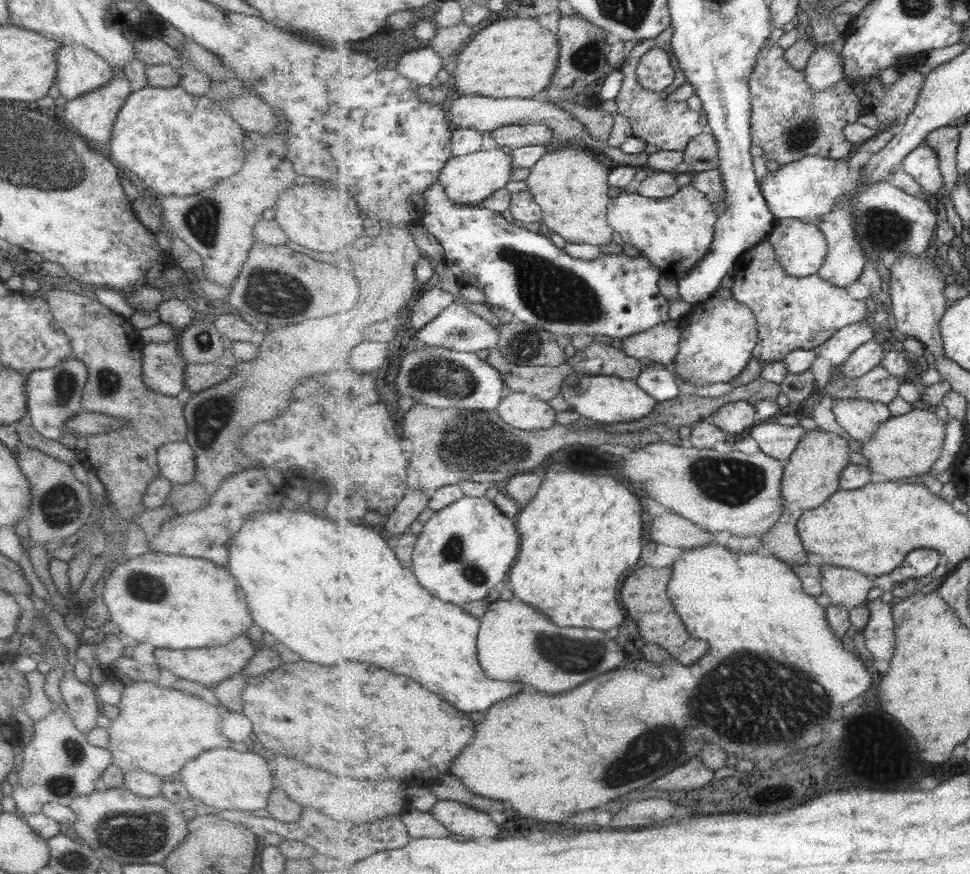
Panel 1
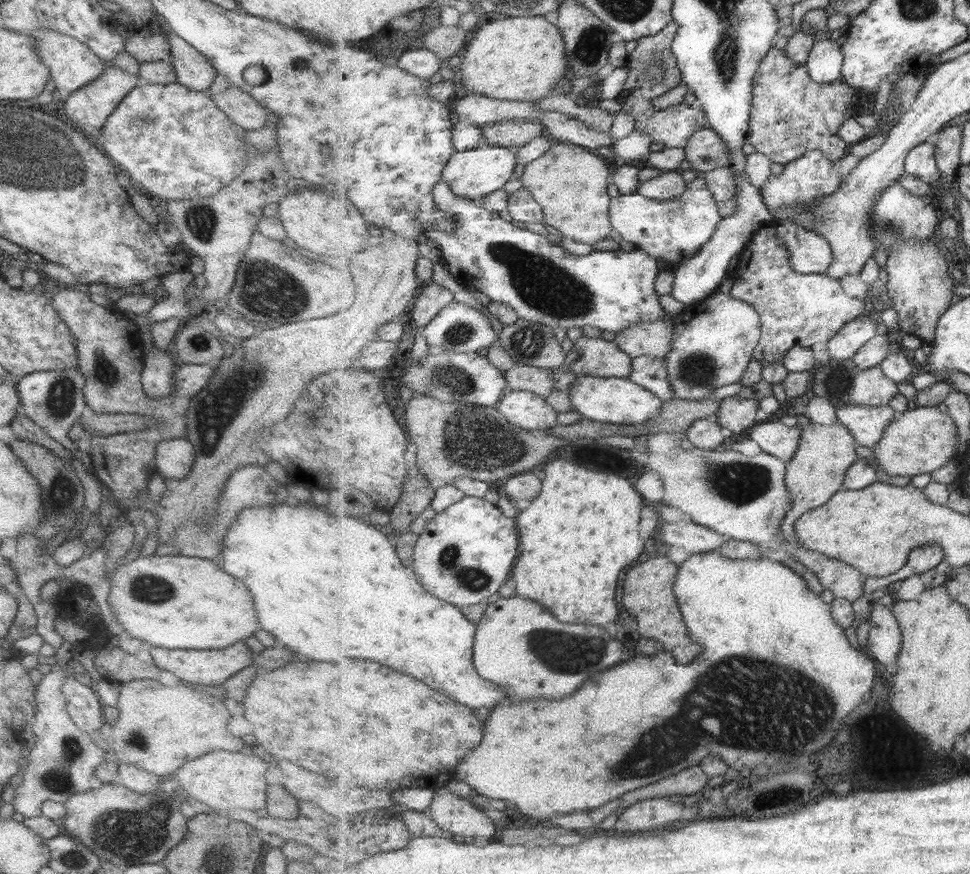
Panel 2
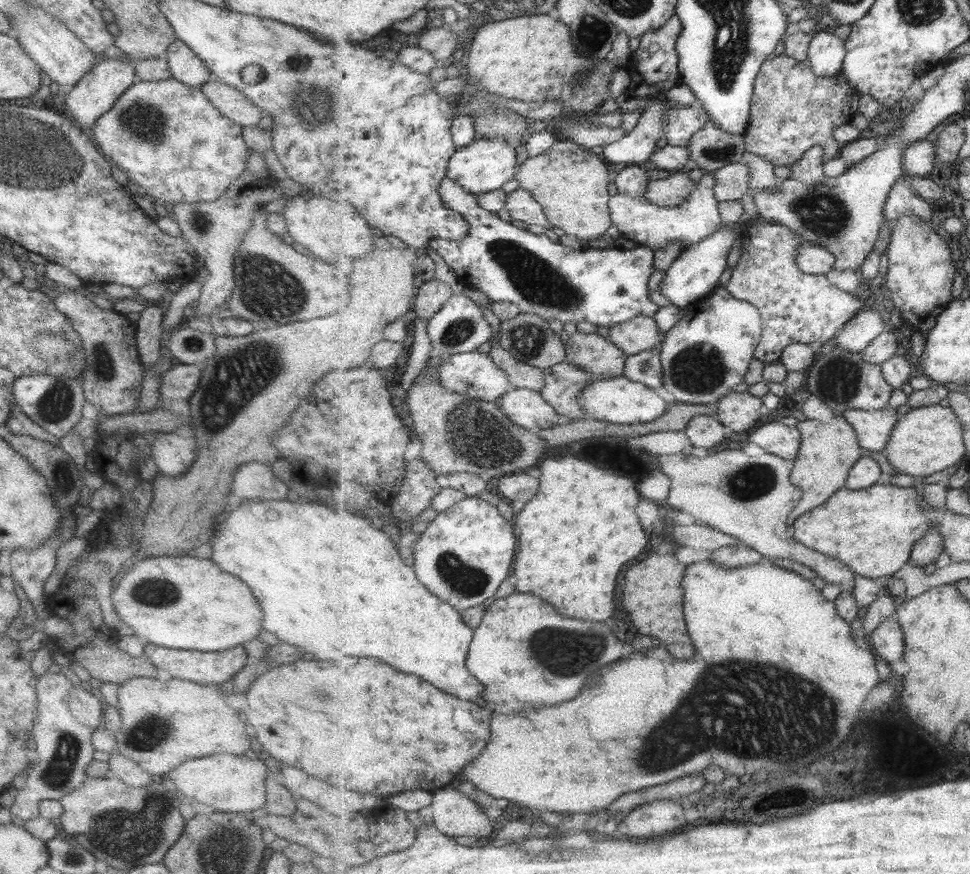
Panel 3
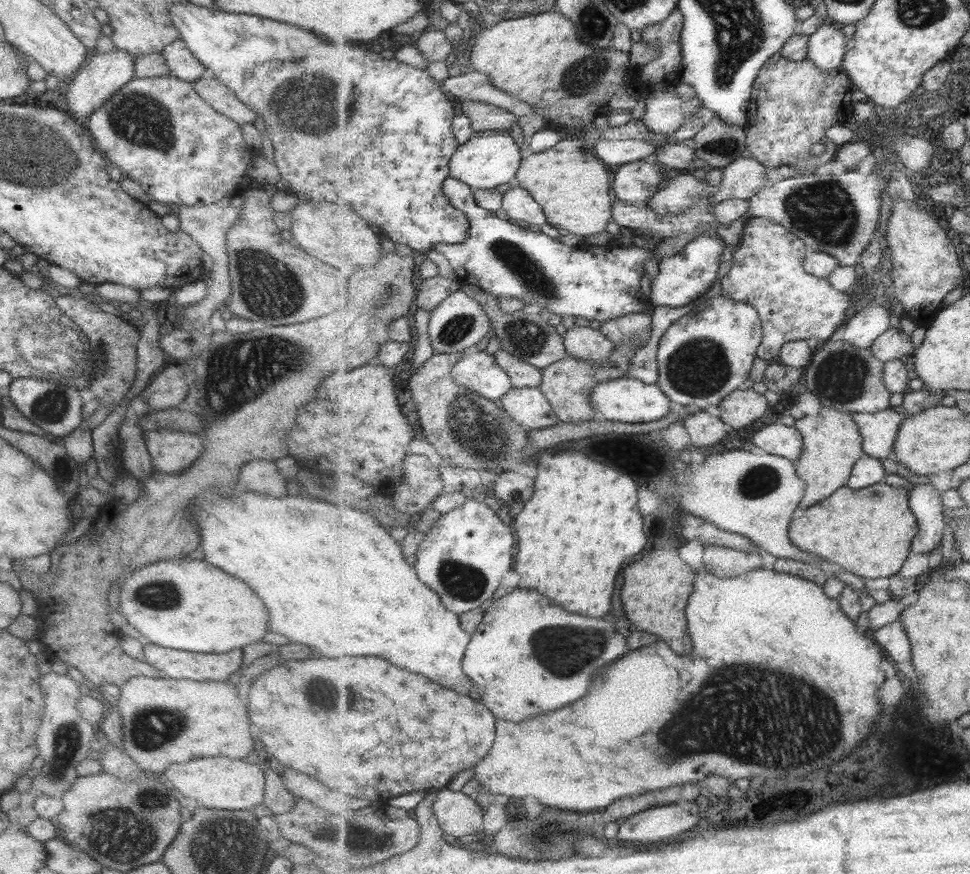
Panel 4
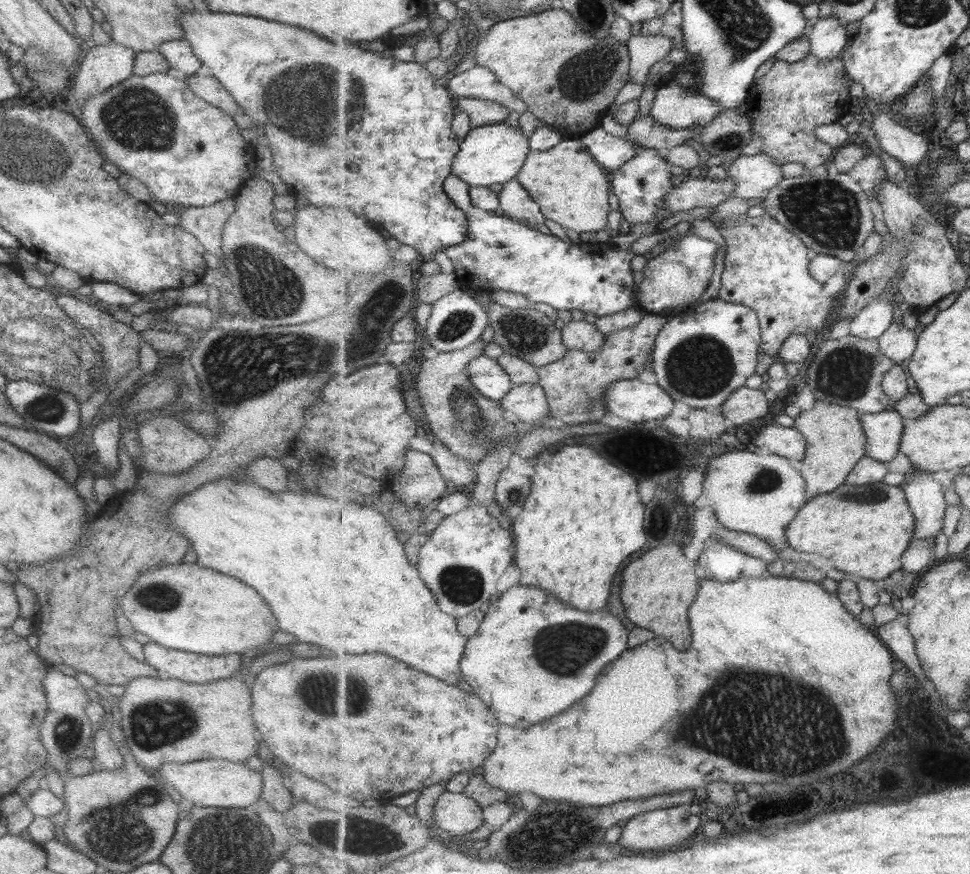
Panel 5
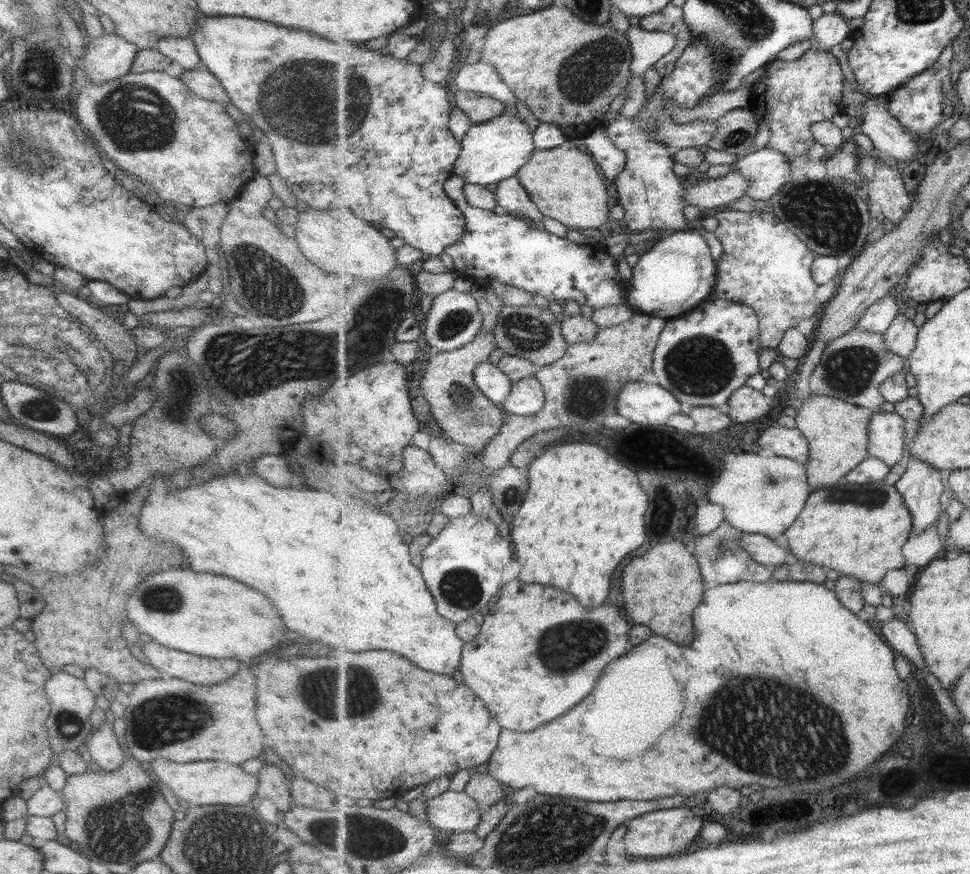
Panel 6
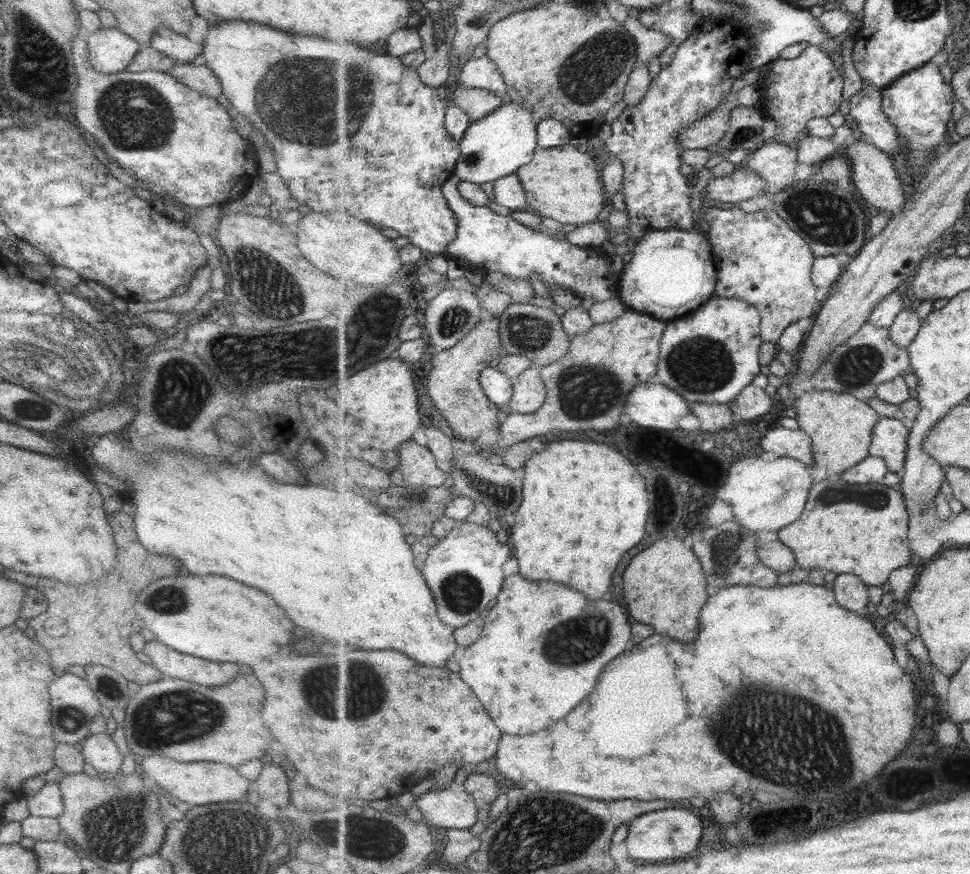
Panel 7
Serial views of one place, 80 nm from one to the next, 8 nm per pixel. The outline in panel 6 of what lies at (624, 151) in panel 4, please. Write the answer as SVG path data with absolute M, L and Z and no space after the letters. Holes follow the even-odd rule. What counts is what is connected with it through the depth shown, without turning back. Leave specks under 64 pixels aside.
M603 128L590 134L584 142L612 187L618 176L626 169L625 152L615 146L612 138L607 131L603 131Z

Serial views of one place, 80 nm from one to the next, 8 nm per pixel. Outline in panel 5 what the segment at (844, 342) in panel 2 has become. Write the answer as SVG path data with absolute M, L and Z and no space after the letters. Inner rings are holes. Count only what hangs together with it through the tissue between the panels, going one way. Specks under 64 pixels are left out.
M874 300L850 321L850 332L862 339L878 339L893 324L895 310L887 300Z

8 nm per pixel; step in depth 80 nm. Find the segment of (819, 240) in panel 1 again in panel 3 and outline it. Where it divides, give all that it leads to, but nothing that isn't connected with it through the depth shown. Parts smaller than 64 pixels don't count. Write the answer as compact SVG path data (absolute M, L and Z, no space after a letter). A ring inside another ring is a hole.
M797 235L797 236L800 236L800 239L801 239L801 249L800 249L799 255L797 256L797 264L800 265L800 270L802 272L809 273L809 274L814 274L814 275L827 275L830 271L833 271L835 269L835 267L836 267L836 257L831 252L829 252L829 250L821 247L821 244L813 243L811 241L805 241L805 239L803 239L803 237L801 237L801 235Z

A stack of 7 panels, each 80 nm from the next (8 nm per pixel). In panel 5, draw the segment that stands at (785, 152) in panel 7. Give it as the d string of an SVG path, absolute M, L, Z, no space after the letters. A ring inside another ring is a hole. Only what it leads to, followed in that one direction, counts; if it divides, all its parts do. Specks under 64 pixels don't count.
M765 153L741 155L729 163L728 176L736 182L735 197L754 202L769 196L780 182L783 182L783 168L775 157Z

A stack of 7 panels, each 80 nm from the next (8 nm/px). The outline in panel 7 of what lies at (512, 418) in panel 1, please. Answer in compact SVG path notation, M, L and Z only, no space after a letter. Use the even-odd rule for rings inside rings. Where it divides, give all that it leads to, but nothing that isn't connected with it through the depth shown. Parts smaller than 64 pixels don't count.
M541 368L525 370L513 381L514 395L506 412L515 415L536 413L547 400L548 390L541 376Z

